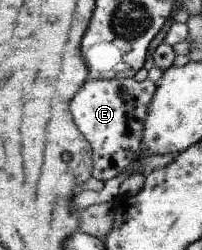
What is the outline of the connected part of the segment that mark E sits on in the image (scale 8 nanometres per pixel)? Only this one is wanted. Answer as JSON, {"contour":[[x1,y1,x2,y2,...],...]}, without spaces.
{"contour":[[118,78,113,80,97,79,87,80,82,89,73,97,69,105,74,123,81,131,84,139,87,139,92,148,94,171,92,177,97,181,106,182,119,176,135,159,143,149,143,131,148,108,157,91,157,83,149,79,136,81,134,78]]}

